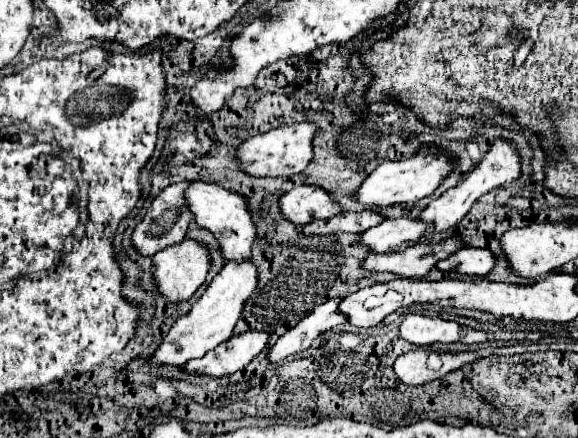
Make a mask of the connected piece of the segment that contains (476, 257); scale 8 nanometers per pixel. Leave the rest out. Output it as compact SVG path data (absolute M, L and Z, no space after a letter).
M463 247L455 253L451 253L447 259L437 263L435 267L441 273L463 273L463 275L487 275L495 265L495 257L491 255L489 249L473 249L473 247Z

